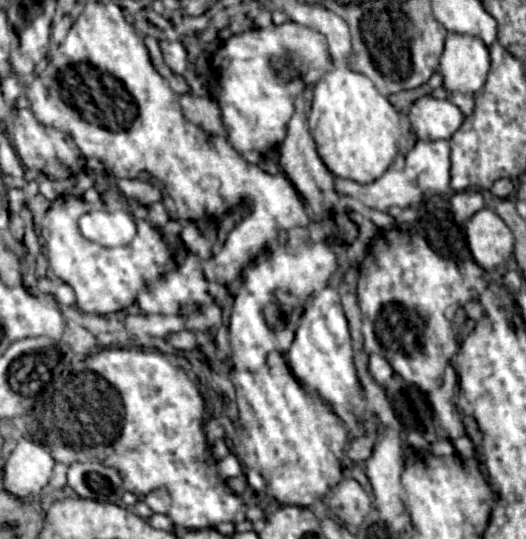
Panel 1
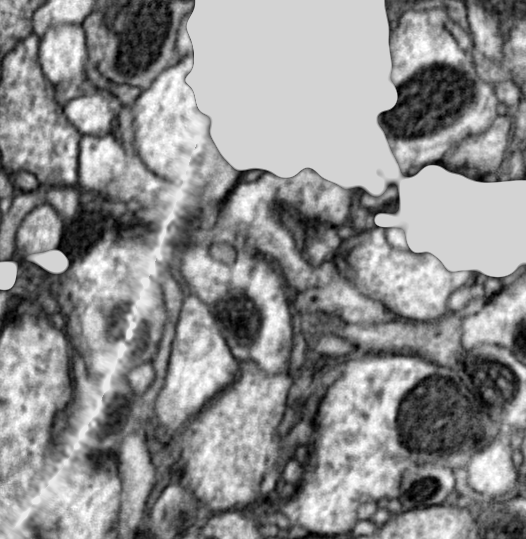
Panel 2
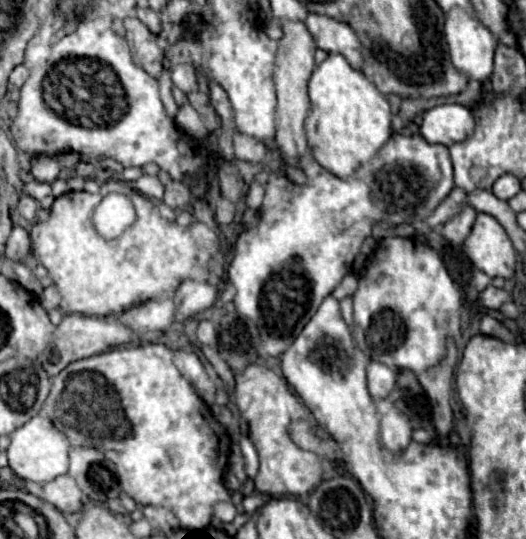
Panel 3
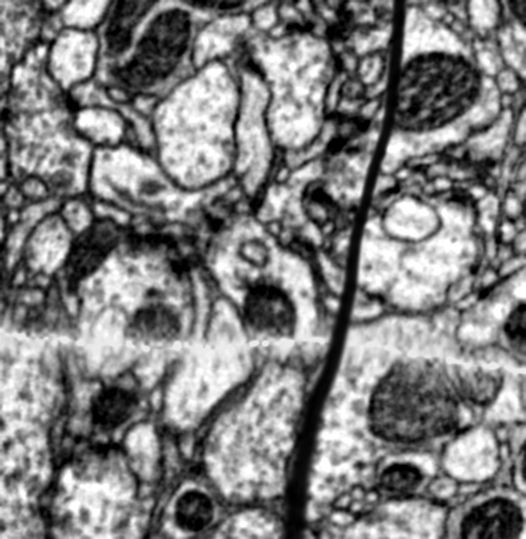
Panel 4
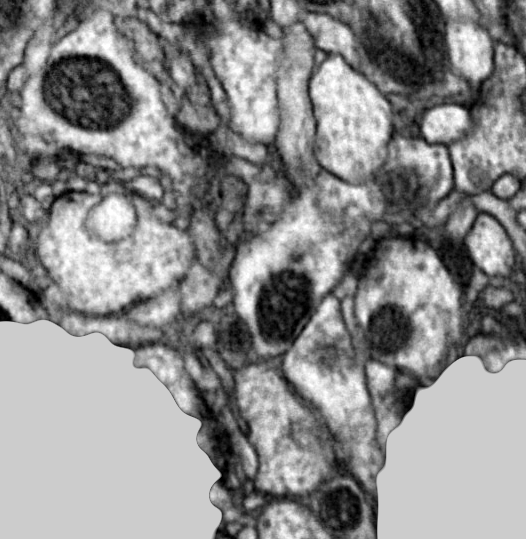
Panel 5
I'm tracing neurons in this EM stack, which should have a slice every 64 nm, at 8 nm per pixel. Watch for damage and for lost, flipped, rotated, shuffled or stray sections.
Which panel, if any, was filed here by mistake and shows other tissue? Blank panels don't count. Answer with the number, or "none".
none

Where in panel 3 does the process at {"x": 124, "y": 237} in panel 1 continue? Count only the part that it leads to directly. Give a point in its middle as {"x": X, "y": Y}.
{"x": 115, "y": 213}

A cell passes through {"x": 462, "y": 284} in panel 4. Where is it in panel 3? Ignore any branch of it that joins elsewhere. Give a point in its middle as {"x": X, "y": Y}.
{"x": 50, "y": 300}

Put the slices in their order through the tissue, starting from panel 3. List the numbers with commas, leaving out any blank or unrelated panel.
3, 5, 4, 2, 1

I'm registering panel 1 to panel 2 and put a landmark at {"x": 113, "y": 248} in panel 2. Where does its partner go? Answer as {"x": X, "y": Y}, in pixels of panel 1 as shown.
{"x": 416, "y": 254}

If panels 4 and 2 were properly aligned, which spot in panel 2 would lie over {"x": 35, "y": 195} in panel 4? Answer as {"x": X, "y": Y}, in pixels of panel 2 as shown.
{"x": 26, "y": 187}

